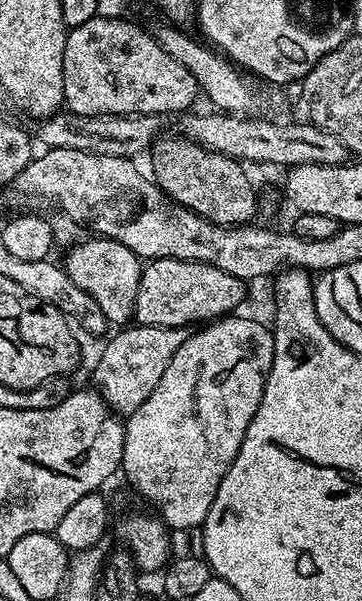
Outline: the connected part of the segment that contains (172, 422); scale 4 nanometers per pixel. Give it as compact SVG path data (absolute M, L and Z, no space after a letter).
M227 316L219 318L193 332L187 333L184 344L176 348L176 354L172 360L168 360L168 368L164 368L164 376L160 376L160 384L152 388L152 396L136 408L134 414L125 419L124 425L124 452L122 453L121 473L126 473L128 481L134 485L134 490L142 498L147 498L155 506L157 517L166 523L171 531L190 530L201 527L202 521L208 516L208 508L212 508L212 500L216 500L216 492L220 488L220 480L232 468L232 460L236 460L236 452L240 452L240 444L248 432L248 424L252 424L252 416L256 416L256 408L260 408L260 400L264 396L264 384L268 380L268 372L272 368L274 359L274 331L269 325L257 322L254 318L238 318L239 316Z

